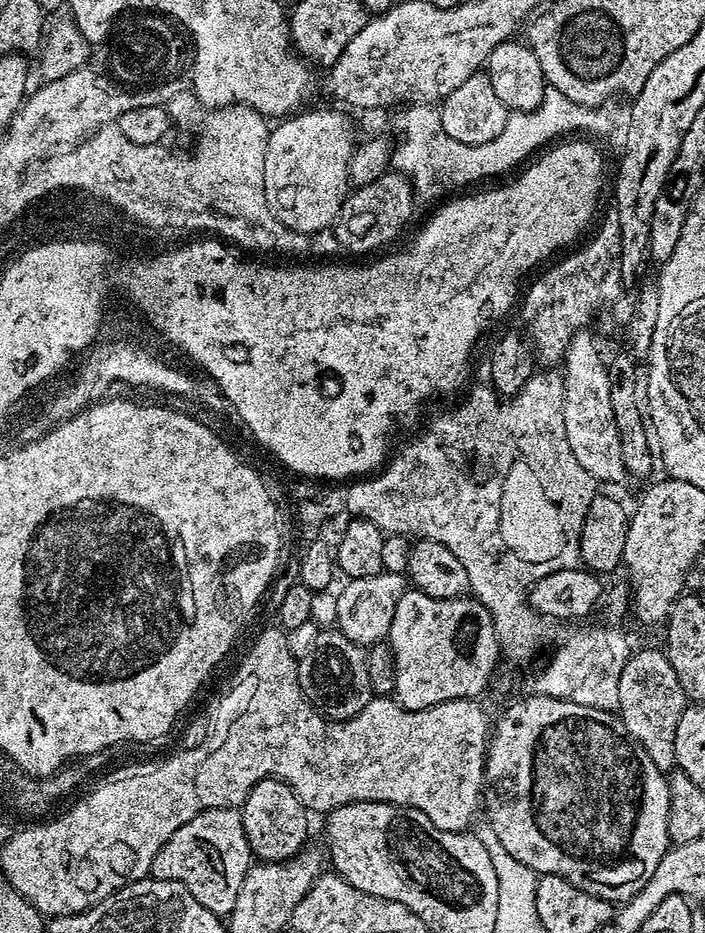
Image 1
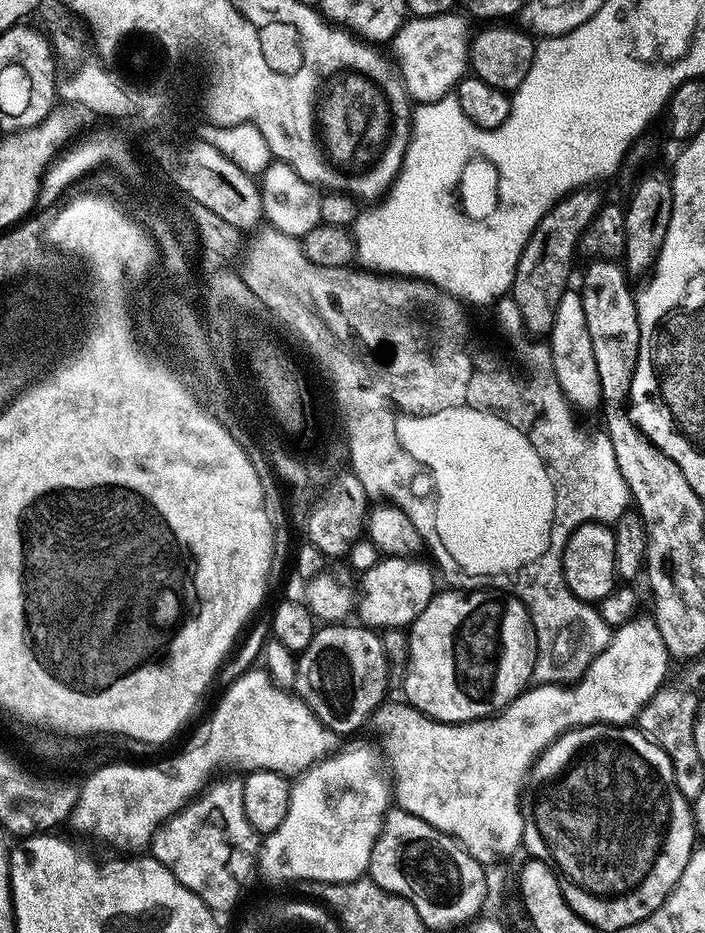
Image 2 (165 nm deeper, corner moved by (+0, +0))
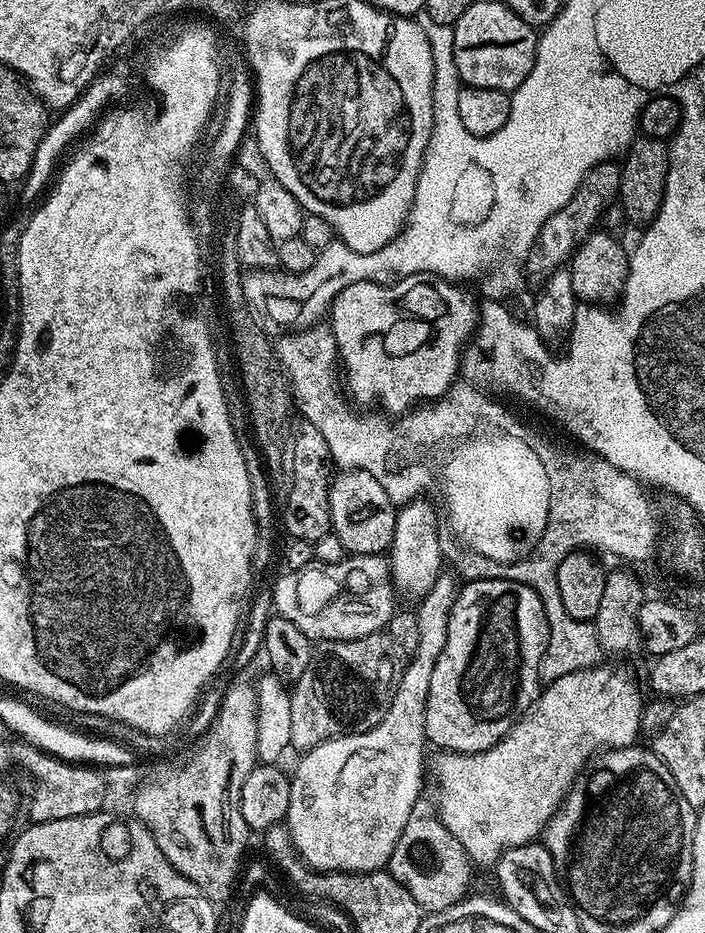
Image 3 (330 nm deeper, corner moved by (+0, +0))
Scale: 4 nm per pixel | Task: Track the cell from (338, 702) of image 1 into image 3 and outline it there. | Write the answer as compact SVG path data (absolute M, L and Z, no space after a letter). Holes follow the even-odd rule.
M384 630L357 640L326 640L317 643L310 666L306 666L302 678L295 680L291 689L291 747L300 748L299 751L305 753L314 746L331 740L333 736L342 736L350 732L362 734L381 724L392 708L405 663L400 649Z

